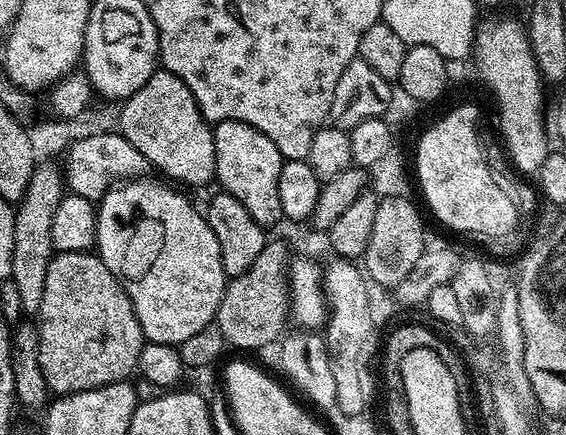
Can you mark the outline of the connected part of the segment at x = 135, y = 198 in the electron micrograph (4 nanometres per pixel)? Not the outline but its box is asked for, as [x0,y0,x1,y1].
[94,178,226,345]

